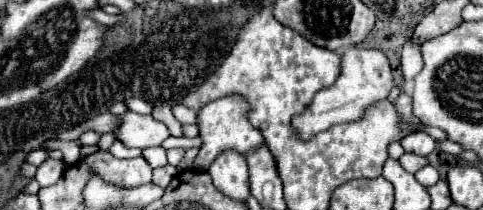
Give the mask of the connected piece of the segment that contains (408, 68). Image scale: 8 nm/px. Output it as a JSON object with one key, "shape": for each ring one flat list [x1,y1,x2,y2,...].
{"shape":[[406,42,400,56,400,68,404,76,404,88,408,90,412,86,414,76,422,70,422,58,420,58,420,44]]}

